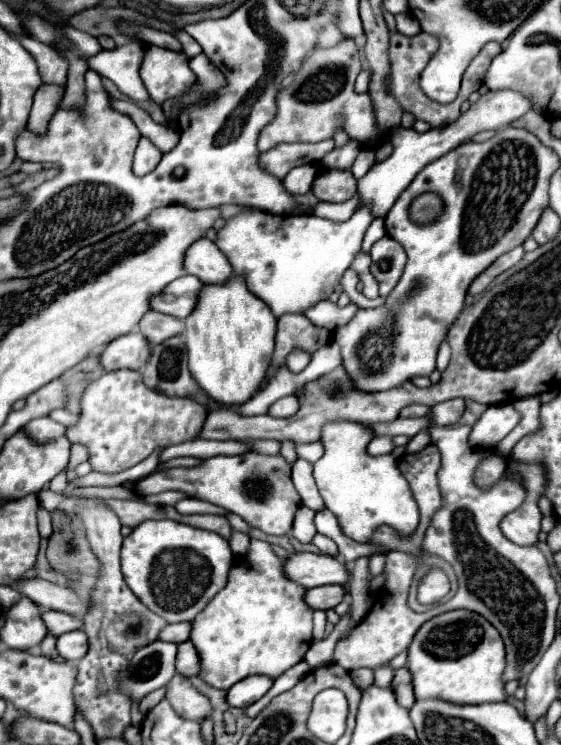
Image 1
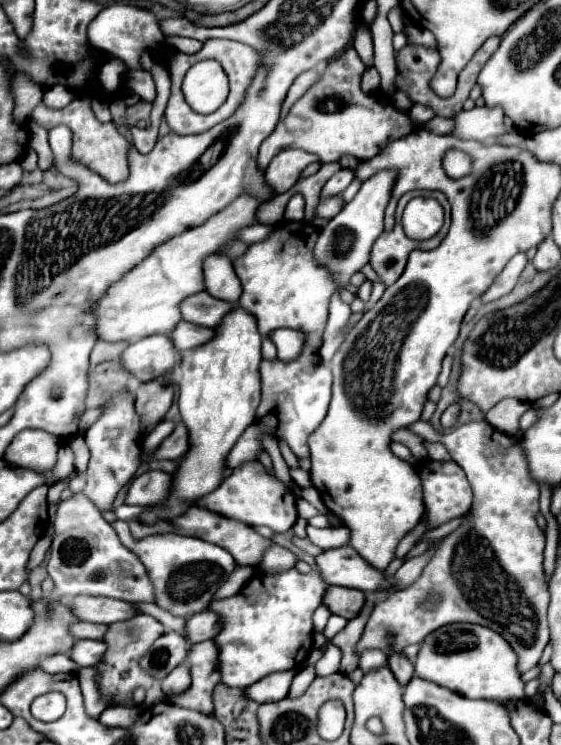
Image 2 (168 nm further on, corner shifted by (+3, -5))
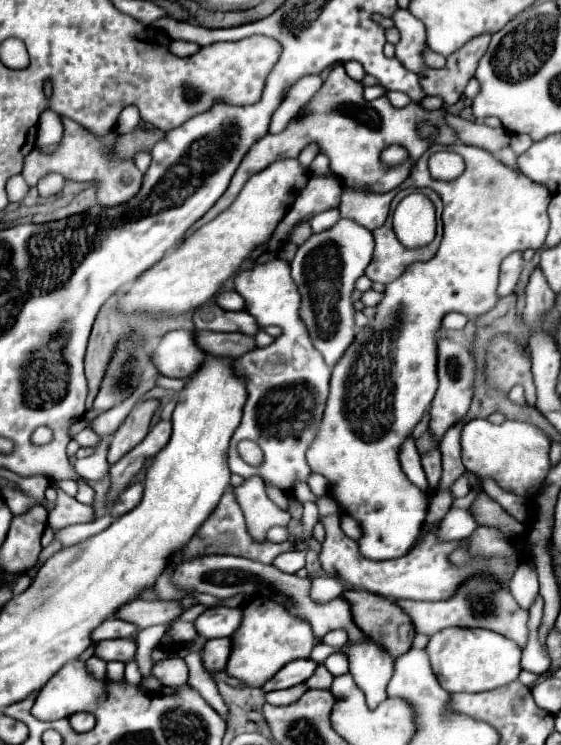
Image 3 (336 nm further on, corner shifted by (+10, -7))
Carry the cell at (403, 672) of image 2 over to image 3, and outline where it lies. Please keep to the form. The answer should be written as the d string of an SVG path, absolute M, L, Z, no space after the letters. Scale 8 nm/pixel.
M358 589L344 591L344 597L352 603L354 623L362 629L362 633L370 635L370 639L374 639L378 645L386 647L392 657L398 657L398 655L406 653L412 647L412 641L416 637L414 625L412 625L408 613L396 601L390 601L382 595L370 593L370 591L358 591Z

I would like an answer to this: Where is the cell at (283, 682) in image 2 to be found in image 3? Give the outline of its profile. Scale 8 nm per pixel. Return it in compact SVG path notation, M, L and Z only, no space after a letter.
M296 659L294 663L288 663L286 667L282 667L282 671L278 671L278 675L274 675L274 679L264 683L264 691L274 691L274 689L288 689L294 687L298 683L304 683L314 671L316 671L318 663L312 659Z

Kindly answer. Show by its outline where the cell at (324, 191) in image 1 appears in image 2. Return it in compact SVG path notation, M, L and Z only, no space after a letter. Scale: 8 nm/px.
M331 195L331 197L323 197L319 201L319 207L317 207L317 215L319 217L335 217L337 213L341 213L345 207L343 199L339 195Z

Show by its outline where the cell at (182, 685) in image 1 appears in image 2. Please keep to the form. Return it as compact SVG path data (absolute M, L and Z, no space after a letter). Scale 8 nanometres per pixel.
M187 663L179 665L177 669L173 669L173 673L169 673L169 677L165 677L165 681L161 681L161 689L163 689L165 697L173 697L173 695L185 693L189 687L191 687L191 677L189 677Z

